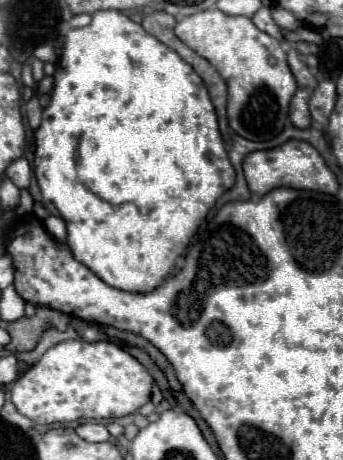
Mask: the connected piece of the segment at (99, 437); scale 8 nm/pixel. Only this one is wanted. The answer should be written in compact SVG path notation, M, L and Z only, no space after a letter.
M82 423L76 427L76 435L80 435L82 439L86 439L90 443L100 443L100 441L110 439L110 433L106 431L106 427L102 423Z

